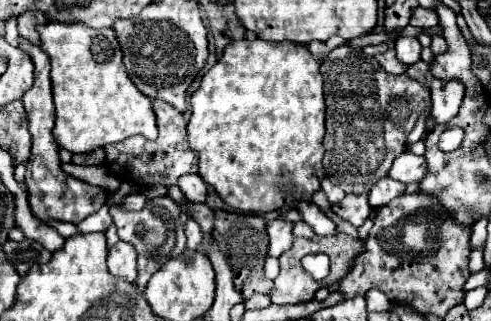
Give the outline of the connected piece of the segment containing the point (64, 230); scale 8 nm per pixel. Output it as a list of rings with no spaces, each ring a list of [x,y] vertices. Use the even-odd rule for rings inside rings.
[[[47,222],[47,224],[51,224],[63,238],[71,238],[71,236],[79,234],[77,226],[75,224],[69,224],[69,222]]]

